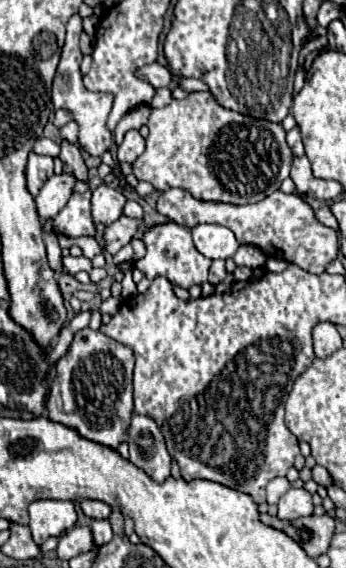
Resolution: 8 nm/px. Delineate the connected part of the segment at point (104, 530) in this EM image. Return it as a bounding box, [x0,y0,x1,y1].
[92,520,112,546]

